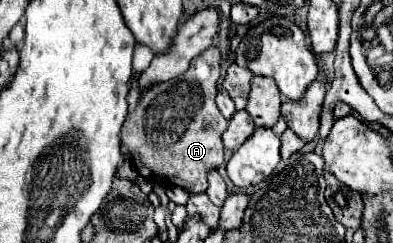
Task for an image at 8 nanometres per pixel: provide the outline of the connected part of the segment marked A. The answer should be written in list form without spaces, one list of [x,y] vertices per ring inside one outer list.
[[[209,46],[191,60],[189,70],[169,82],[147,86],[135,110],[123,124],[121,140],[137,172],[161,186],[179,186],[191,196],[207,190],[207,174],[223,164],[223,132],[227,120],[215,104],[217,80],[221,76],[221,50]]]

